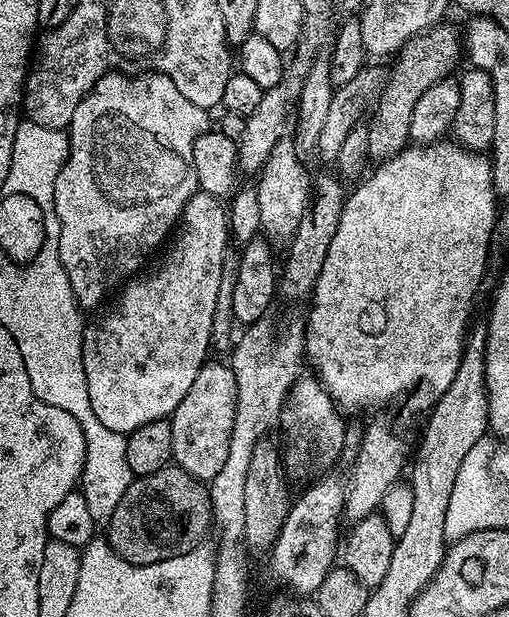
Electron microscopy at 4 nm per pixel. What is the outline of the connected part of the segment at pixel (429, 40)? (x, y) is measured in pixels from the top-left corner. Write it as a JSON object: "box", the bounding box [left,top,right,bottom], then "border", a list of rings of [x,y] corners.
{"box":[368,22,463,161],"border":[[[439,22],[419,36],[413,36],[396,54],[394,69],[385,77],[384,87],[373,109],[374,120],[369,121],[368,154],[371,161],[391,160],[411,143],[412,106],[416,106],[420,94],[424,94],[428,86],[436,86],[436,82],[447,79],[458,59],[463,59],[463,33],[456,25],[446,23]]]}

